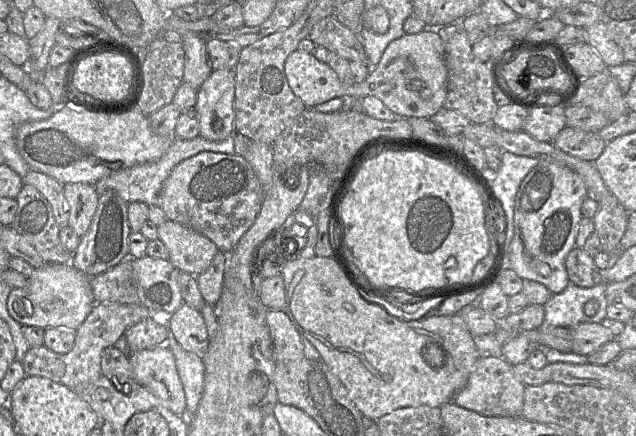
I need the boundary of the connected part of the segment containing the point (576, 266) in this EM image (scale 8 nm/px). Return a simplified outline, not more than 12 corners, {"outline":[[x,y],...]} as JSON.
{"outline":[[574,247],[565,268],[578,287],[604,282],[593,257]]}

